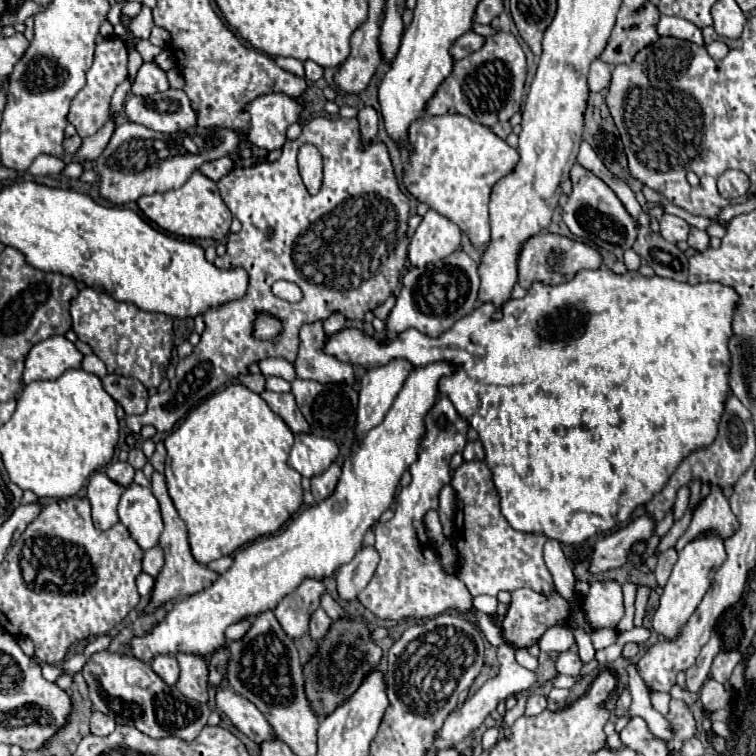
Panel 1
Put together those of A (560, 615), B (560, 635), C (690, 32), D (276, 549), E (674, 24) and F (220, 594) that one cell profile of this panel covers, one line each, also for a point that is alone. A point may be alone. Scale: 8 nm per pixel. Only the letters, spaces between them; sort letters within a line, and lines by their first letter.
A
B
C E
D F

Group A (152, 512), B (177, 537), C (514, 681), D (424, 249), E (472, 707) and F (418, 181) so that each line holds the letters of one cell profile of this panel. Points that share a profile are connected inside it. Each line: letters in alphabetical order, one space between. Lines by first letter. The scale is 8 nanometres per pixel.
A
B
C E
D
F

